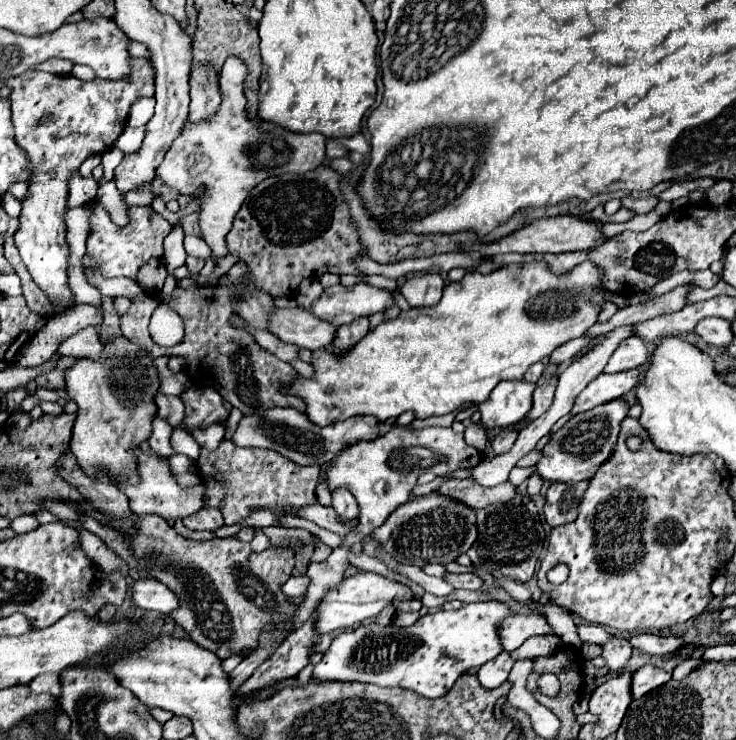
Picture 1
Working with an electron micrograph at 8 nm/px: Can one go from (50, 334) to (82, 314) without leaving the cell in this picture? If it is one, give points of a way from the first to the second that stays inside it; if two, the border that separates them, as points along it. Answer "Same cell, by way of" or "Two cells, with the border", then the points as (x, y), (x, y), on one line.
Same cell, by way of (66, 328)

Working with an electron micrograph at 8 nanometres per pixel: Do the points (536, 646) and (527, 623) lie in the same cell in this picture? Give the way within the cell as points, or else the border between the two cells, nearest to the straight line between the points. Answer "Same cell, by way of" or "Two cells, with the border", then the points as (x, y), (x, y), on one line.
Two cells, with the border (511, 654), (512, 652), (515, 652), (519, 647), (521, 647), (521, 645), (531, 637), (557, 635)

